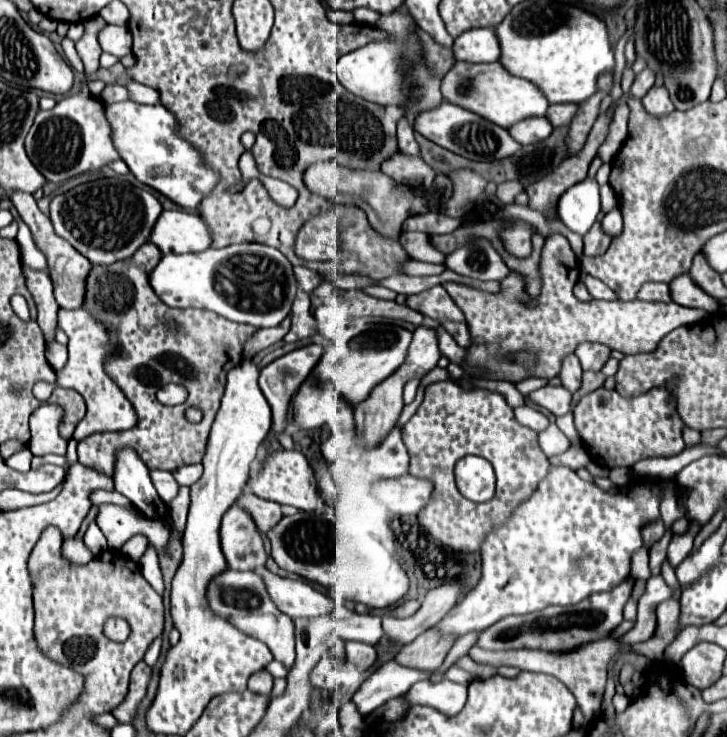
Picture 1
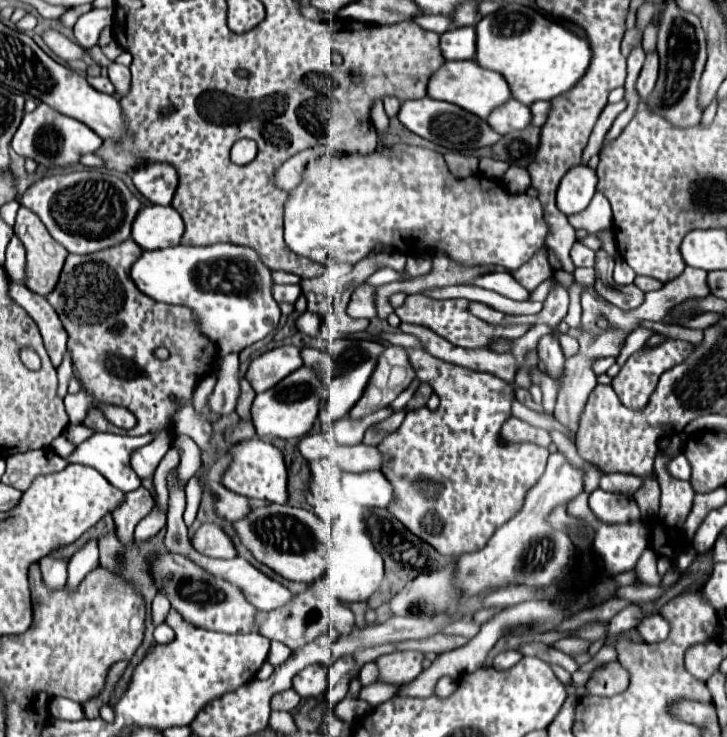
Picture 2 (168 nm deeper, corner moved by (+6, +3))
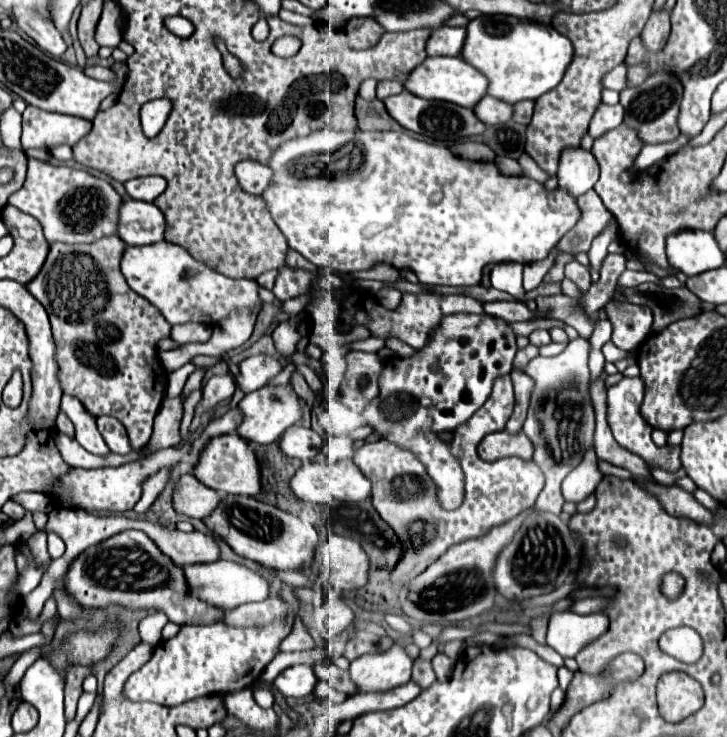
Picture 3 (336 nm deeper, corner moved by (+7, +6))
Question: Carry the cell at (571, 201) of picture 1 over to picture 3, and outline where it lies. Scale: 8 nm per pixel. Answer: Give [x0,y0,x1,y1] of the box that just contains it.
[558,146,598,196]

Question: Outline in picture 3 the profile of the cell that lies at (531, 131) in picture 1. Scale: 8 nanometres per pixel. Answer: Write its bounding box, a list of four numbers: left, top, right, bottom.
[472,96,512,126]

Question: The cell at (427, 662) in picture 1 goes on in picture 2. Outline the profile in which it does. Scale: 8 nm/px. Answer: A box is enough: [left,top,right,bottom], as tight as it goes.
[375,651,423,683]

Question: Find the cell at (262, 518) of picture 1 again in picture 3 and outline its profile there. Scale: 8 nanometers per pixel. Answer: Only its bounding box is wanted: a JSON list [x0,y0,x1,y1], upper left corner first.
[172,474,220,518]

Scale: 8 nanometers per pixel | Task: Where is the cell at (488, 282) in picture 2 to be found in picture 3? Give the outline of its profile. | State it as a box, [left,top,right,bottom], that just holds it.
[490,262,526,302]

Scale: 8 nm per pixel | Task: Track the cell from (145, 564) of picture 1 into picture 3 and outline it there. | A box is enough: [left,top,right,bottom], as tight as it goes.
[148,394,184,454]

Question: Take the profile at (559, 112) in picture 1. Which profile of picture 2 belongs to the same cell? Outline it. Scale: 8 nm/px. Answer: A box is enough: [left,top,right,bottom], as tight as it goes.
[531,101,551,127]

